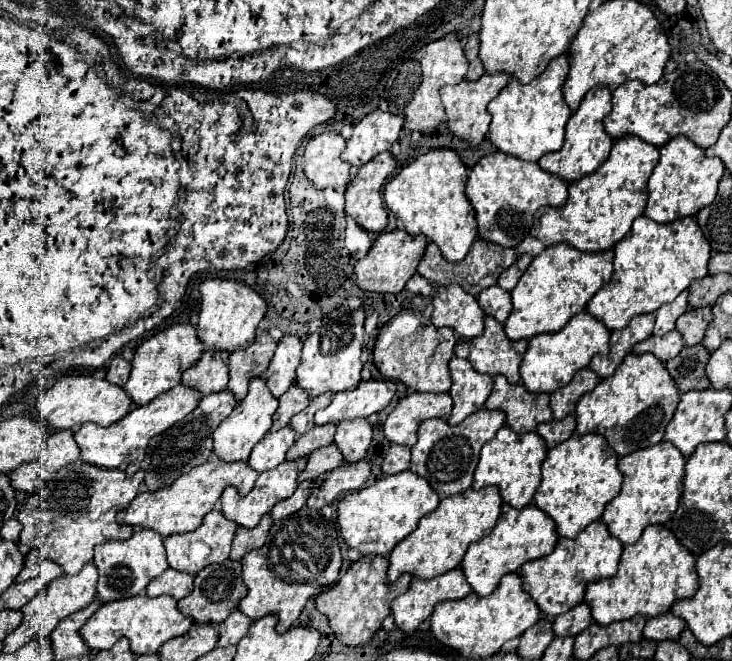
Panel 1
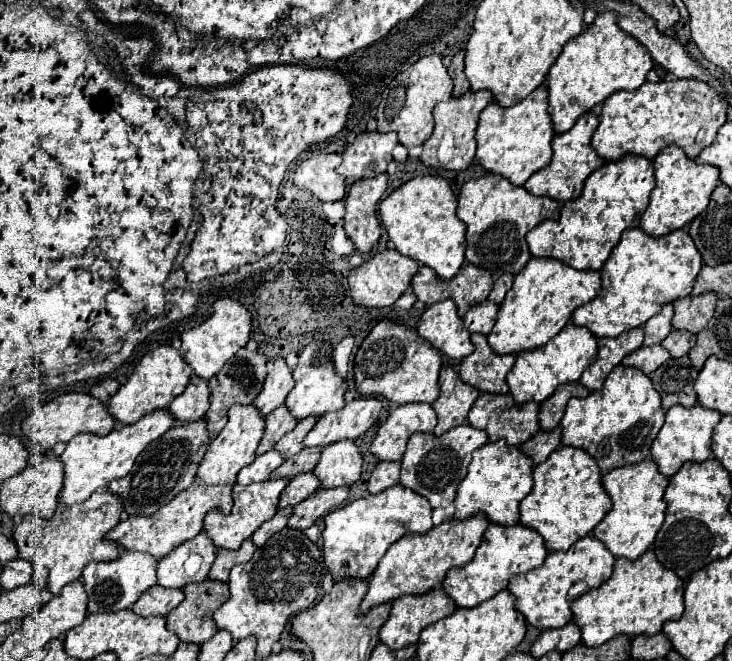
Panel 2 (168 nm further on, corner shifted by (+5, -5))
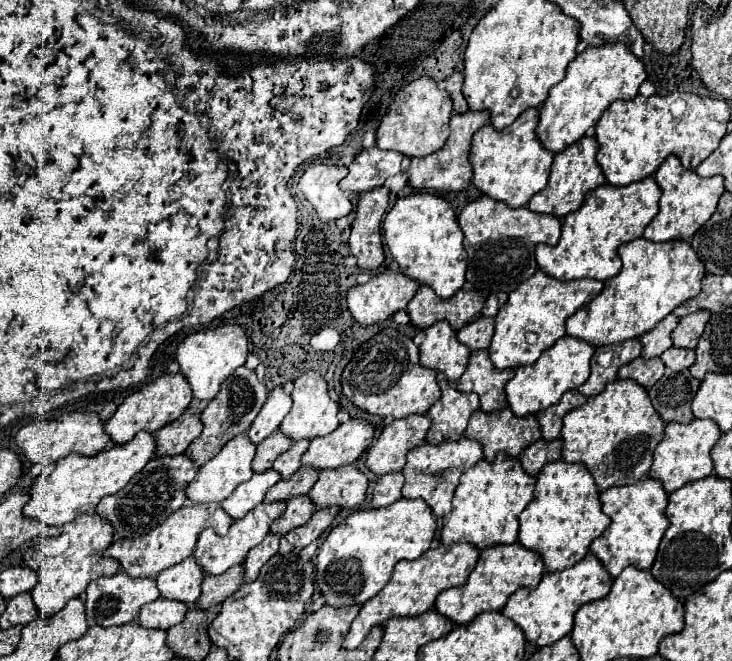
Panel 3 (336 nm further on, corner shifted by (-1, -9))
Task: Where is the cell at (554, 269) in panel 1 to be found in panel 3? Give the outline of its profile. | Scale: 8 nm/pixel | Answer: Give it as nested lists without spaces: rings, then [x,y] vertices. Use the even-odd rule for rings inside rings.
[[[538,270],[532,278],[522,282],[506,300],[506,304],[498,310],[494,338],[488,348],[490,360],[496,368],[518,368],[524,364],[534,364],[546,348],[550,348],[558,338],[566,334],[566,320],[584,304],[592,302],[596,294],[602,290],[600,280],[572,280],[560,282],[542,270]]]

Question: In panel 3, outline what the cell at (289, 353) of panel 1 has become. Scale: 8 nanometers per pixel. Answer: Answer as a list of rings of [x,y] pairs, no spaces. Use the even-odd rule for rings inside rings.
[[[276,386],[276,388],[270,392],[270,396],[268,396],[264,408],[260,410],[260,414],[256,416],[256,420],[252,422],[252,426],[250,426],[250,430],[248,430],[250,440],[252,440],[254,444],[260,444],[266,436],[270,436],[270,434],[280,426],[282,418],[288,414],[290,408],[292,408],[292,398],[290,398],[290,394],[286,394],[282,386]]]

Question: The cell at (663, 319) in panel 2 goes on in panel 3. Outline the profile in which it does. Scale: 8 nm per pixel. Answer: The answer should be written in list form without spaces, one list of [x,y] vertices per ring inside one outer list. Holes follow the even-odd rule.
[[[668,314],[664,320],[660,320],[660,324],[656,324],[654,330],[646,332],[640,340],[644,344],[644,352],[642,356],[644,358],[654,358],[654,356],[660,356],[664,350],[668,350],[672,346],[672,330],[674,326],[678,324],[678,318],[674,314]]]

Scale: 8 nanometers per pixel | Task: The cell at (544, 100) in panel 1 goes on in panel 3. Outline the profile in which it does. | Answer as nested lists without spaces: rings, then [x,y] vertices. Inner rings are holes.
[[[528,108],[524,110],[524,114],[512,122],[510,126],[506,126],[504,130],[496,130],[494,126],[486,124],[482,126],[474,138],[472,138],[472,166],[474,166],[474,184],[480,192],[484,192],[486,196],[492,196],[496,200],[502,200],[510,206],[526,206],[530,196],[544,190],[544,186],[548,184],[548,178],[550,178],[550,166],[552,166],[552,160],[554,160],[554,152],[546,150],[544,144],[536,138],[536,126],[540,122],[540,110],[538,108]]]

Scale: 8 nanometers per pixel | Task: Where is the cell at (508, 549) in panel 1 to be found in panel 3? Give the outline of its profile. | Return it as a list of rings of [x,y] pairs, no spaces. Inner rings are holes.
[[[514,542],[512,546],[492,546],[492,550],[484,550],[484,554],[480,554],[468,582],[464,586],[454,586],[440,592],[434,608],[456,624],[468,624],[482,612],[502,610],[508,596],[518,588],[536,588],[542,574],[544,560],[536,554],[536,550],[524,548],[520,542]]]

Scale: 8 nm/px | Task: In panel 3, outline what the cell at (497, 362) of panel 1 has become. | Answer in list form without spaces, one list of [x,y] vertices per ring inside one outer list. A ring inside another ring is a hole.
[[[476,350],[456,388],[460,392],[476,392],[480,396],[480,408],[490,414],[508,406],[504,386],[512,376],[514,370],[496,370],[496,366],[492,366],[488,350]]]

